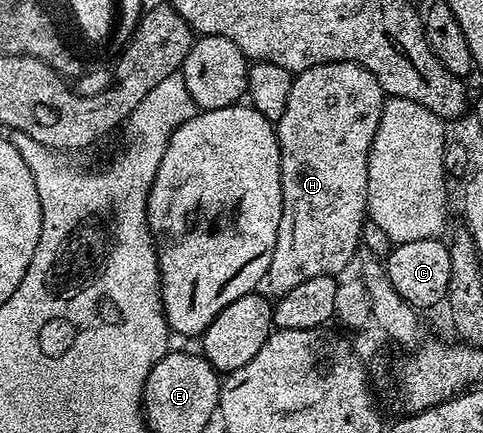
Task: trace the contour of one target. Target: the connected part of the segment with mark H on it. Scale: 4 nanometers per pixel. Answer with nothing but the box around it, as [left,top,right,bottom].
[266,62,385,297]

